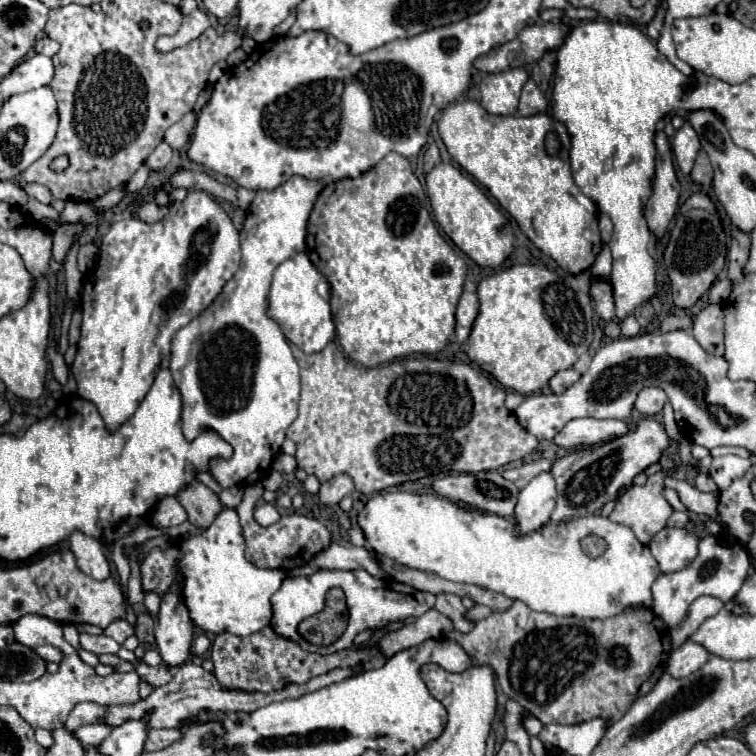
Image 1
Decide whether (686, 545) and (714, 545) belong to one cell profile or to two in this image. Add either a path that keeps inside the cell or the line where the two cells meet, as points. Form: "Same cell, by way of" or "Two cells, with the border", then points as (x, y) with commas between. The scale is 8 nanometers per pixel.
Two cells, with the border (664, 573), (678, 572), (687, 568), (695, 560), (698, 554), (700, 536)

